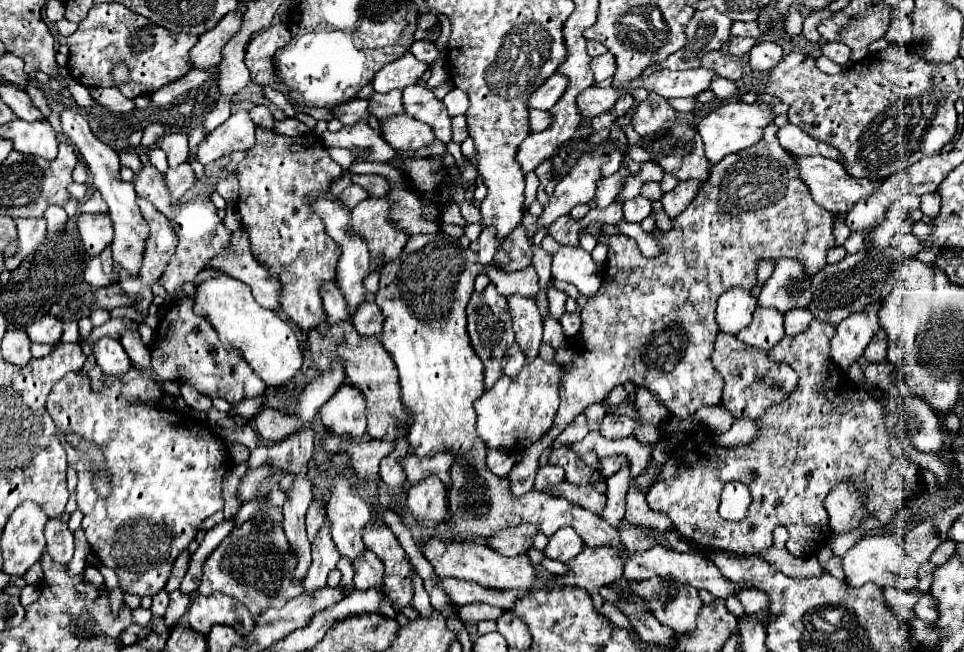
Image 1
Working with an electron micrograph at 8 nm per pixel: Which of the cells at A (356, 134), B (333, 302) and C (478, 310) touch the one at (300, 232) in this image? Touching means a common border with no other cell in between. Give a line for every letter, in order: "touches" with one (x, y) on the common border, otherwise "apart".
A: touches (322, 142)
B: touches (321, 298)
C: apart

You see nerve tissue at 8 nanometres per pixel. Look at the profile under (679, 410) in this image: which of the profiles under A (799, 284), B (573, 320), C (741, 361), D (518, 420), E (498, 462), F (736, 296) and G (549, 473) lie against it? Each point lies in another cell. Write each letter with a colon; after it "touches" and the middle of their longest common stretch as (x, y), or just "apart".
A: touches (797, 261)
B: touches (581, 324)
C: touches (716, 369)
D: touches (555, 414)
E: touches (513, 466)
F: touches (718, 299)
G: touches (535, 477)

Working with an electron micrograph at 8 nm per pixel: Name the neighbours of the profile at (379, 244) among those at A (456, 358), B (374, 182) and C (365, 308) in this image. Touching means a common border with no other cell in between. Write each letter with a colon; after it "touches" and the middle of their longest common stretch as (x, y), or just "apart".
A: touches (405, 244)
B: touches (377, 197)
C: apart

